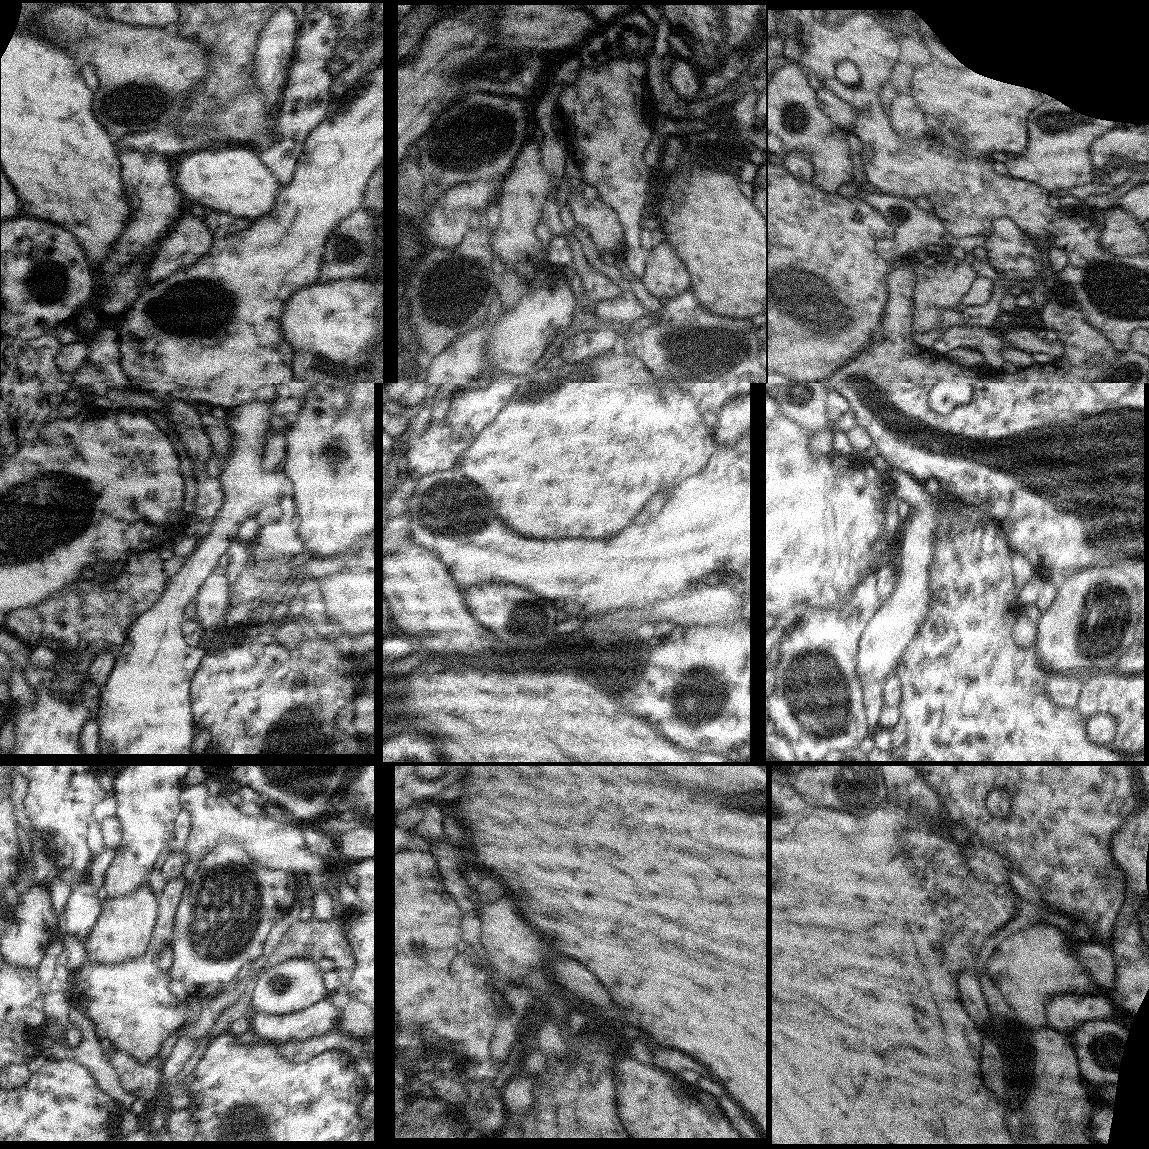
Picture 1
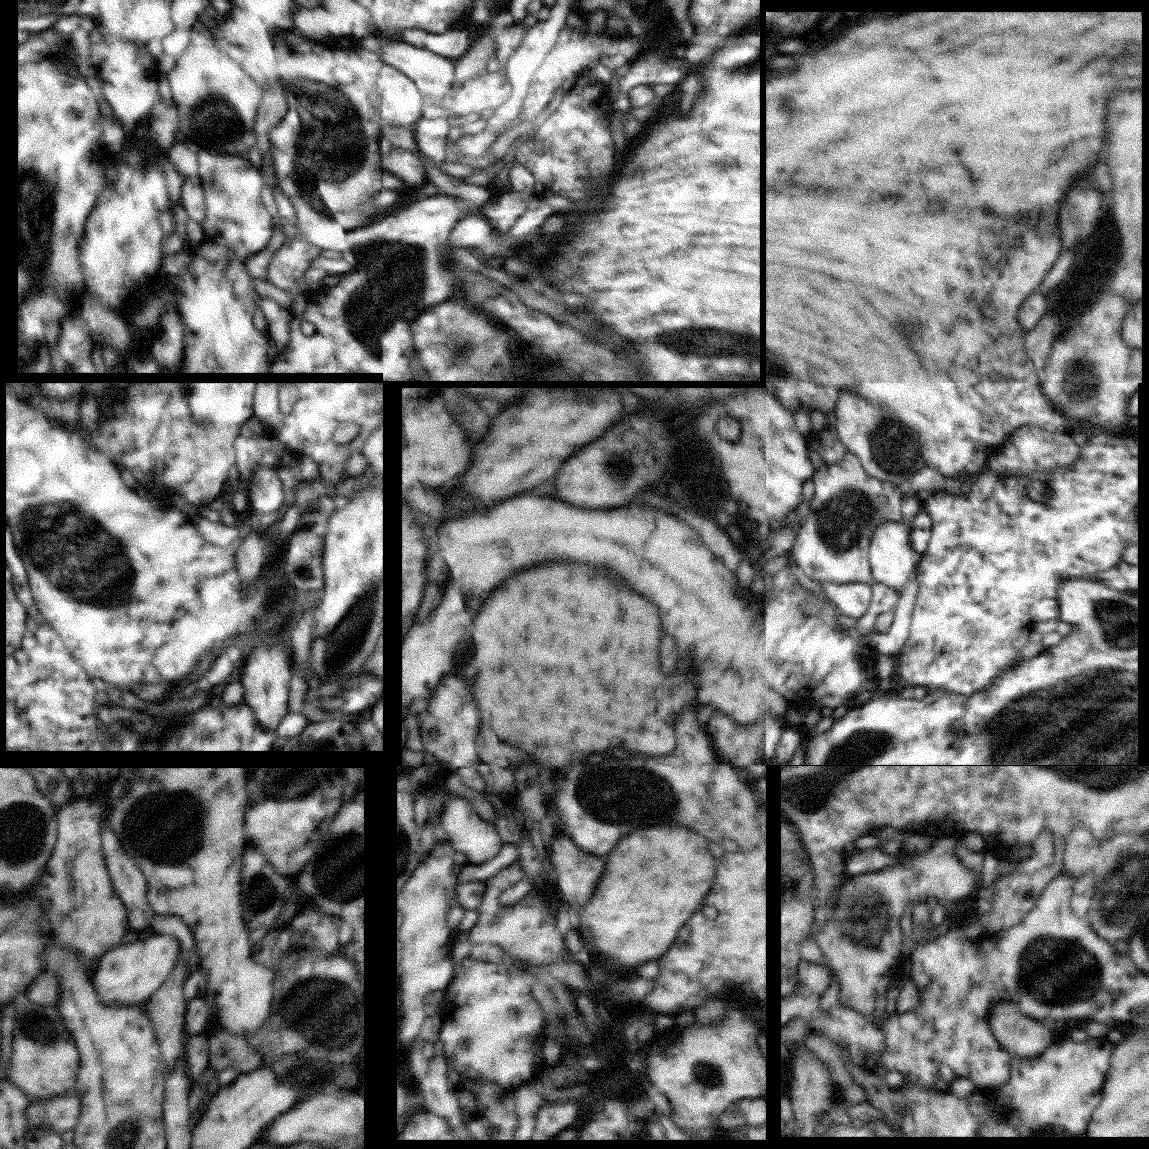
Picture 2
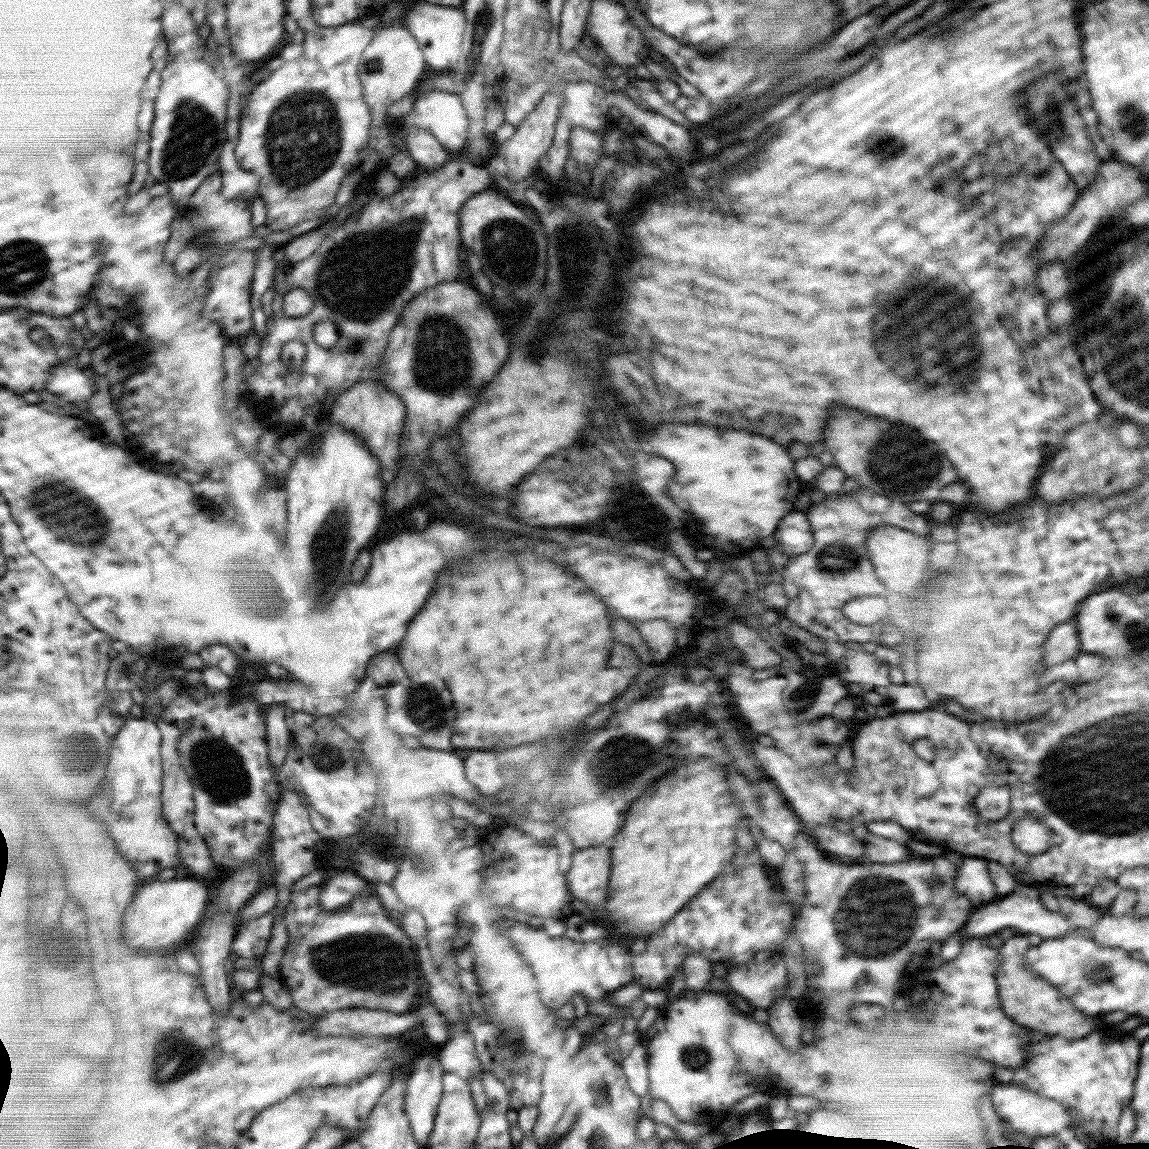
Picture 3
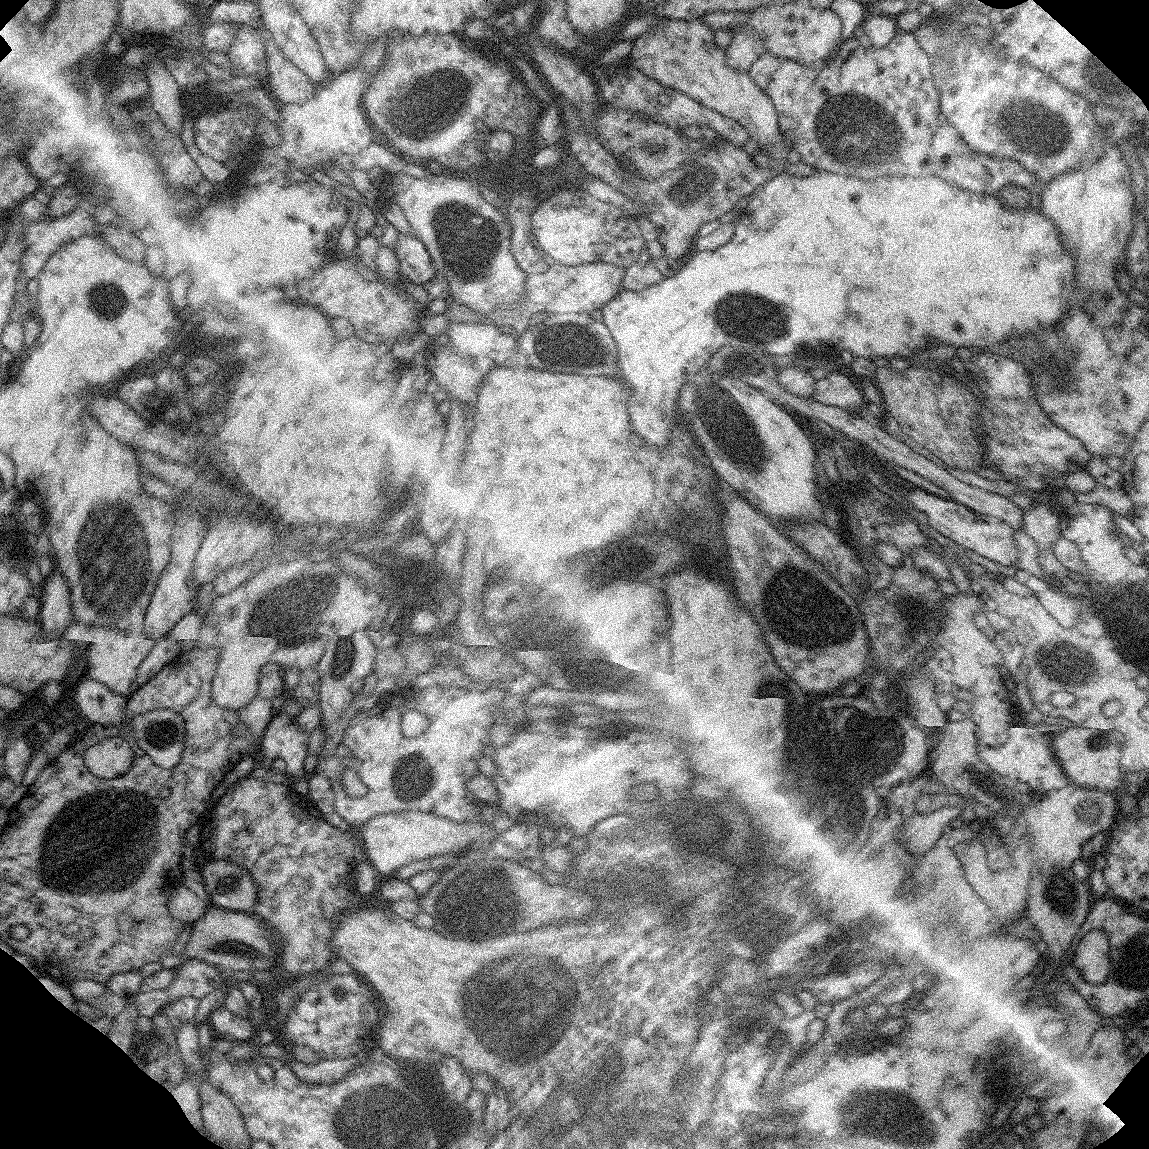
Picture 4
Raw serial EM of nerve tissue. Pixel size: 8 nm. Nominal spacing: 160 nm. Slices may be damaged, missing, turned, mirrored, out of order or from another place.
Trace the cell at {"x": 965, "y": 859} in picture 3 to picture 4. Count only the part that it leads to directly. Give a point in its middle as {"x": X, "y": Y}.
{"x": 115, "y": 658}

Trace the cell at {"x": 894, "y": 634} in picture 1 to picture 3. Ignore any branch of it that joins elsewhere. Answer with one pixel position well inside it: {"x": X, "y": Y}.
{"x": 901, "y": 557}

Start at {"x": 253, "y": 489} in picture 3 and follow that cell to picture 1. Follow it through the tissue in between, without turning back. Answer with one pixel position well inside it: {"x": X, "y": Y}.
{"x": 212, "y": 605}

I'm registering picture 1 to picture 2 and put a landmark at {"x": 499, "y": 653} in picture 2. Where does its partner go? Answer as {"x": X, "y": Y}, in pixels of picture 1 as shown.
{"x": 500, "y": 466}

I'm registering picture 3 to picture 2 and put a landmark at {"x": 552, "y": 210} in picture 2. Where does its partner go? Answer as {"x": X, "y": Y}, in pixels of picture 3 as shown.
{"x": 540, "y": 205}

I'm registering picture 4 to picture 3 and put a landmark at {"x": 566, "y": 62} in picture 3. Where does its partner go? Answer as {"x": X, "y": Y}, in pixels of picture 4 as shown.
{"x": 949, "y": 932}

